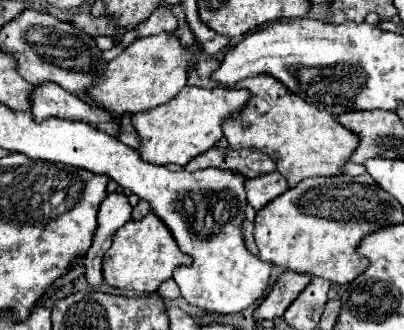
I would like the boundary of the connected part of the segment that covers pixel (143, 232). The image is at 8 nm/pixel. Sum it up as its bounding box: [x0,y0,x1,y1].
[102,213,192,293]

